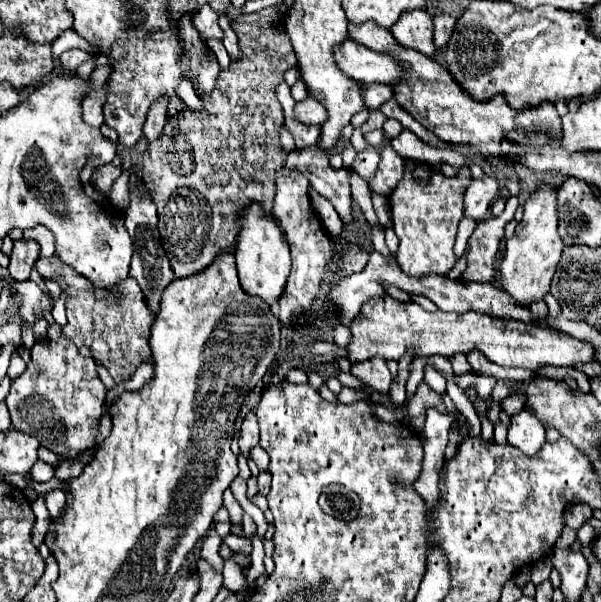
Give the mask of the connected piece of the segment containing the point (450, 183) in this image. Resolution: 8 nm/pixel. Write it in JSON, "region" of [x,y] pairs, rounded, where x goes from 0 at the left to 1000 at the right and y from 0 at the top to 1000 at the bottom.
{"region":[[[674,266],[674,292],[647,326],[654,382],[664,392],[661,435],[681,458],[744,455],[757,439],[754,405],[760,392],[760,372],[770,359],[770,319],[784,306],[787,292],[780,276],[760,282],[760,292],[737,292],[730,279],[714,276],[717,299],[691,299],[687,286],[697,276],[694,266]]]}

